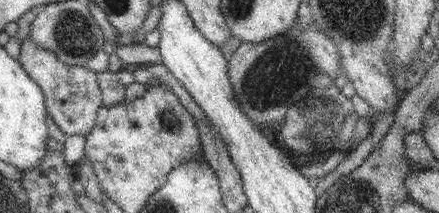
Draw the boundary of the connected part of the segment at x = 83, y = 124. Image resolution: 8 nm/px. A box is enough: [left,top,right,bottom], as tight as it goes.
[18,36,103,136]

